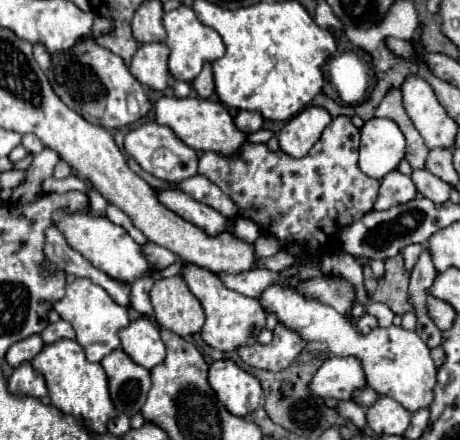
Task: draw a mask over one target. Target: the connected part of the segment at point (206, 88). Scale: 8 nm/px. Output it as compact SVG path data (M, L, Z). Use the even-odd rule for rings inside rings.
M205 63L203 65L203 71L199 73L199 77L193 79L191 87L197 91L199 97L207 99L215 93L215 85L213 85L213 71L211 71L211 63Z

